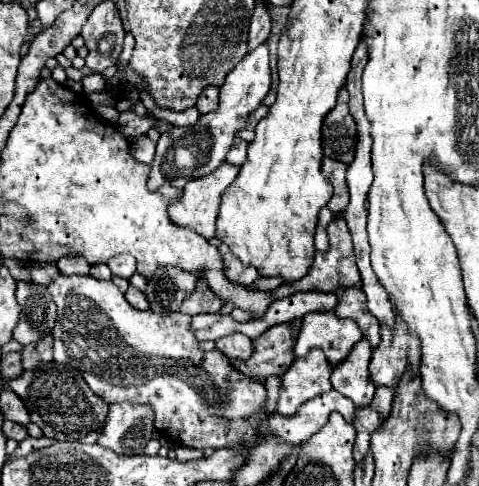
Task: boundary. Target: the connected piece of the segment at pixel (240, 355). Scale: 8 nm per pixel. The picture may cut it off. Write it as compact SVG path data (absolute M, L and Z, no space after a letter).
M232 333L216 339L216 349L228 359L248 359L248 355L252 355L252 341L242 333Z

